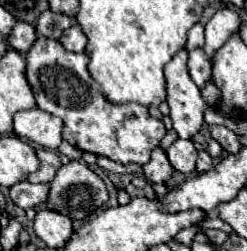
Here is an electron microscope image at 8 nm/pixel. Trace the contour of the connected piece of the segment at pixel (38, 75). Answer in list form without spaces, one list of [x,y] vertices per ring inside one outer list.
[[[39,36],[37,42],[33,44],[33,48],[25,54],[27,58],[27,80],[29,86],[35,94],[37,106],[53,116],[59,116],[65,126],[63,126],[63,138],[83,150],[83,152],[91,152],[95,156],[105,156],[113,162],[119,164],[147,164],[149,154],[155,146],[159,146],[163,134],[165,134],[165,126],[161,120],[153,118],[147,110],[147,106],[141,104],[111,104],[101,92],[99,92],[99,84],[95,84],[95,80],[89,74],[87,68],[87,54],[75,54],[75,52],[67,52],[59,40],[51,40],[45,36]]]

